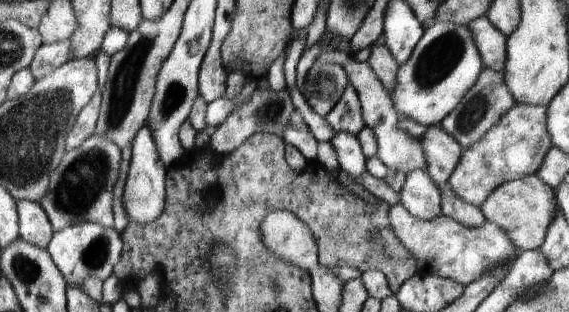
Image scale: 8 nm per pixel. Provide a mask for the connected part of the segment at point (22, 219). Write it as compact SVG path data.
M25 199L16 201L16 207L19 236L25 242L46 250L54 230L43 207L38 202Z

